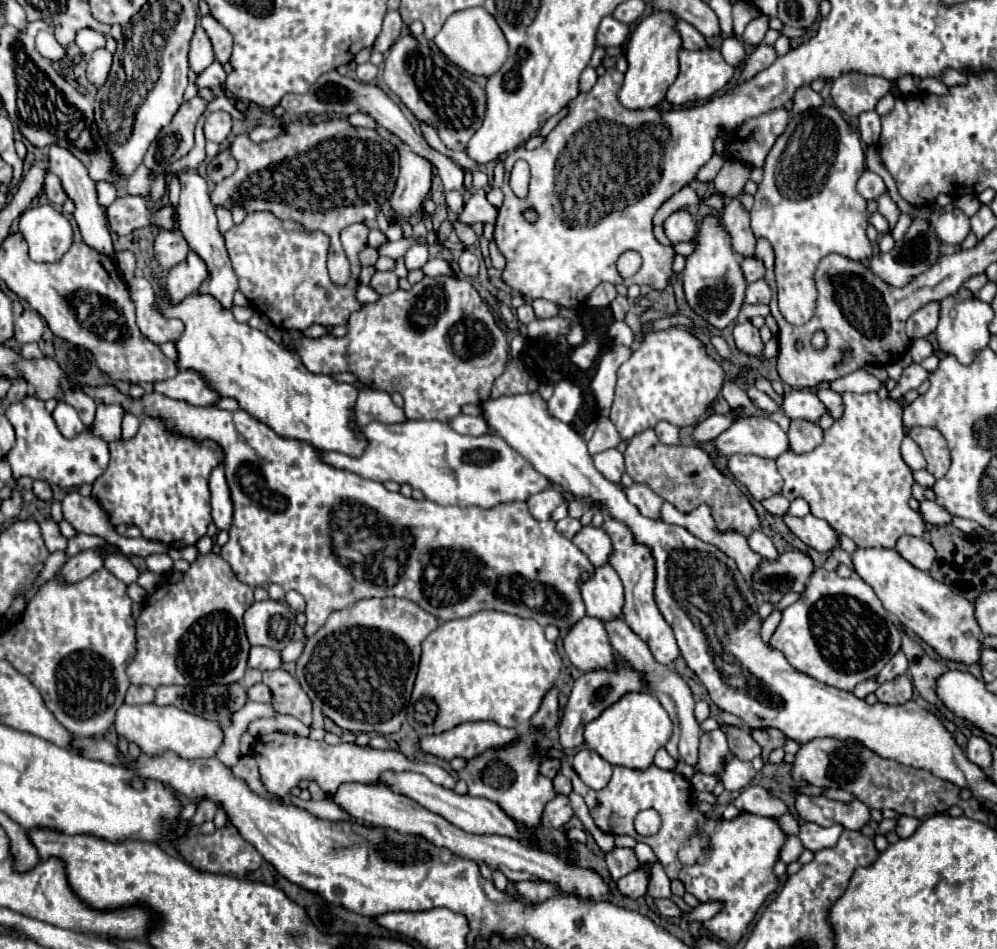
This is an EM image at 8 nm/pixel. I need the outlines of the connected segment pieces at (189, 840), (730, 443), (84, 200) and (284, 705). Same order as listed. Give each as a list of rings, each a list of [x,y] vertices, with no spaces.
[[[212,801],[199,802],[195,817],[193,817],[191,823],[189,823],[189,833],[187,833],[187,837],[181,837],[181,839],[179,839],[177,849],[181,851],[181,855],[183,855],[191,865],[195,865],[195,867],[201,869],[201,871],[209,871],[209,873],[239,873],[241,877],[245,877],[249,871],[259,869],[263,857],[261,857],[261,853],[259,853],[249,841],[243,841],[243,837],[241,837],[233,825],[217,829],[210,835],[199,833],[198,821],[202,820],[202,823],[204,823],[205,821],[213,820],[217,810],[218,806]]]
[[[765,417],[737,419],[715,439],[715,445],[727,457],[735,453],[753,453],[759,457],[777,459],[781,453],[789,451],[785,431],[775,421]]]
[[[51,145],[51,149],[49,149],[49,171],[55,173],[55,175],[61,179],[65,193],[69,195],[69,199],[75,201],[75,207],[77,207],[77,209],[75,209],[73,215],[75,215],[75,221],[77,221],[77,225],[79,225],[79,231],[81,231],[83,241],[85,241],[89,247],[93,247],[93,249],[97,249],[97,251],[101,251],[101,253],[105,253],[105,255],[113,255],[115,251],[113,251],[113,245],[111,245],[111,235],[109,235],[109,227],[107,227],[107,217],[105,217],[105,213],[103,213],[103,207],[97,203],[95,181],[87,175],[85,165],[83,165],[69,149],[63,149],[63,147],[59,147],[59,145]]]
[[[283,669],[275,671],[265,671],[263,673],[263,683],[273,691],[275,703],[273,709],[277,713],[287,713],[297,719],[301,719],[305,725],[311,727],[311,701],[305,693],[299,693],[299,683]]]

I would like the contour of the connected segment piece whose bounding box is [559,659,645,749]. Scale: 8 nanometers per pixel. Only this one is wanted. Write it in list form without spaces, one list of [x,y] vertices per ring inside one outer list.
[[[617,659],[617,671],[615,673],[611,673],[611,671],[591,671],[591,673],[581,675],[575,681],[575,685],[573,685],[571,697],[569,697],[567,707],[563,711],[563,717],[561,717],[561,725],[559,725],[561,745],[565,749],[579,747],[583,743],[583,727],[585,727],[585,723],[589,723],[591,719],[599,717],[609,705],[613,705],[625,693],[629,693],[629,691],[643,691],[643,689],[645,689],[645,685],[643,685],[641,675],[637,671],[633,671],[621,659]]]

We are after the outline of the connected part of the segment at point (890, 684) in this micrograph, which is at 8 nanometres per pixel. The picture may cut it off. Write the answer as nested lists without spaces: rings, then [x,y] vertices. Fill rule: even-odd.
[[[907,675],[903,677],[895,677],[895,681],[885,681],[879,685],[879,689],[875,691],[877,699],[887,703],[887,705],[903,705],[911,699],[913,695],[913,683]]]

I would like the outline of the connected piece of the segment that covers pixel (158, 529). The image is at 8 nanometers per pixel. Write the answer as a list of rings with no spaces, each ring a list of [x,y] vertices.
[[[143,417],[137,435],[131,439],[111,441],[109,451],[109,465],[105,473],[93,483],[91,497],[103,507],[113,527],[123,523],[137,525],[145,539],[161,541],[177,549],[195,545],[207,533],[207,525],[211,523],[207,477],[211,475],[211,469],[215,469],[215,465],[223,463],[223,449],[215,441],[195,441],[193,437],[173,433],[167,427],[167,421],[163,421],[161,417]]]

